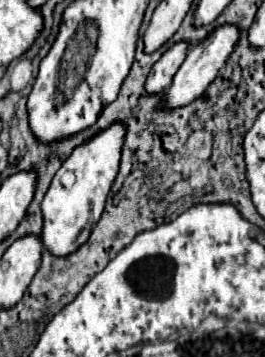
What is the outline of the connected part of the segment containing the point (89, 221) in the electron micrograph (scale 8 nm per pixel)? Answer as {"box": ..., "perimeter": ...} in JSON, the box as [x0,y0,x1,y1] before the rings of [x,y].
{"box":[40,123,126,257],"perimeter":[[[120,123],[110,125],[94,139],[76,147],[74,153],[62,163],[62,167],[54,175],[52,185],[46,191],[42,201],[44,227],[40,233],[42,247],[52,257],[68,257],[88,241],[92,229],[96,227],[104,211],[104,203],[110,193],[110,187],[118,175],[124,135],[126,135],[126,127],[122,127]]]}

